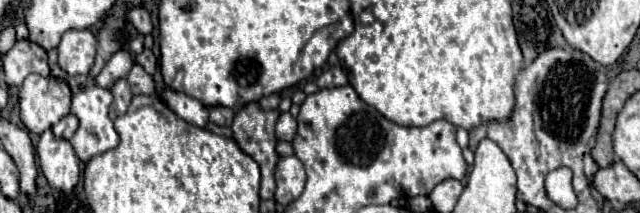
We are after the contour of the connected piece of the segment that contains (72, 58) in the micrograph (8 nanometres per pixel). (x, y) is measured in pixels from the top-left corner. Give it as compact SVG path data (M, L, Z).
M69 30L59 44L59 66L69 74L89 74L95 60L97 38L91 30Z

